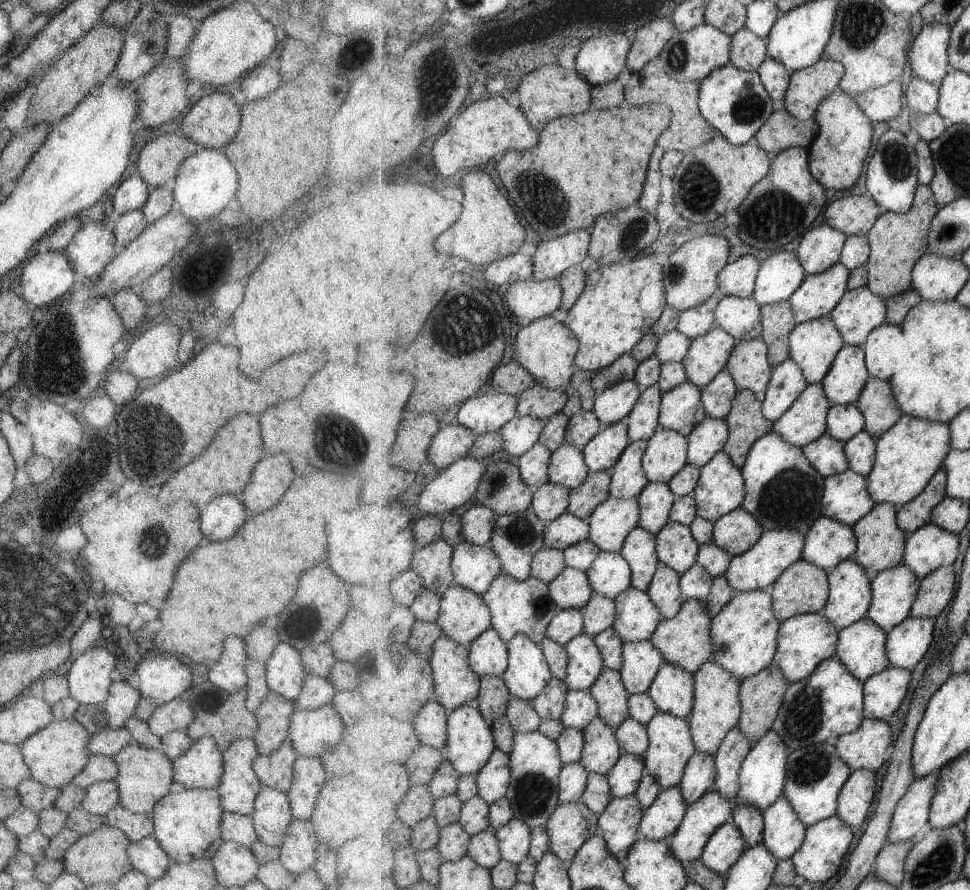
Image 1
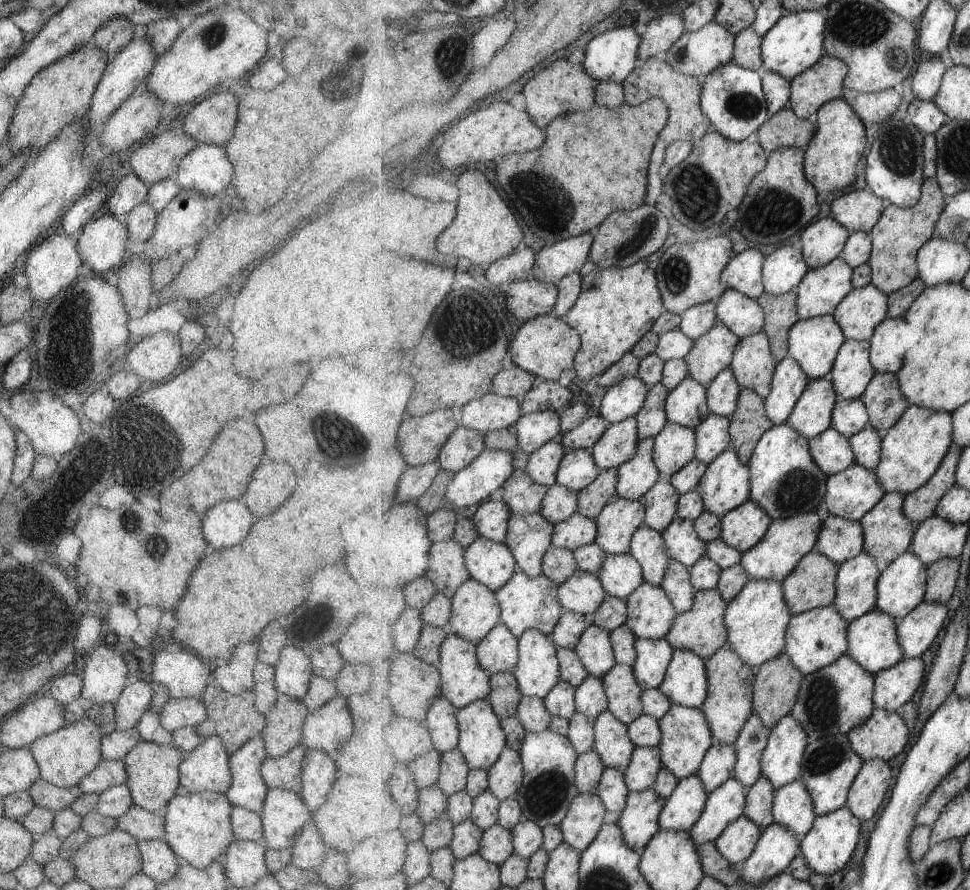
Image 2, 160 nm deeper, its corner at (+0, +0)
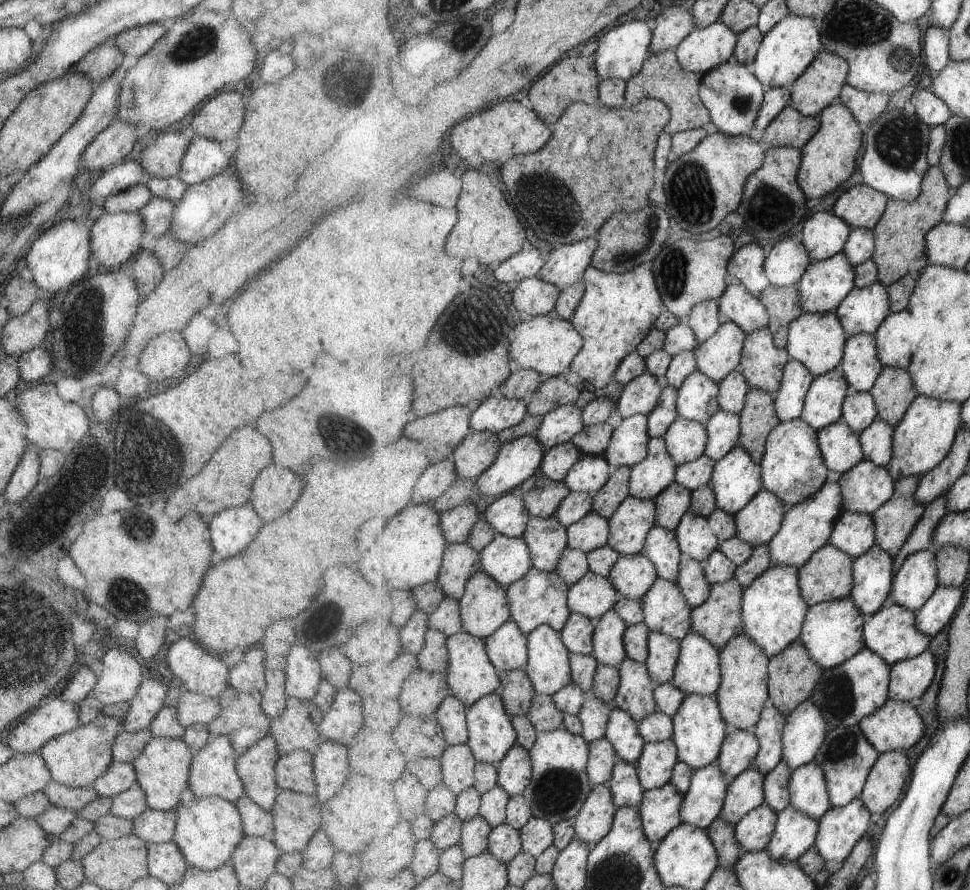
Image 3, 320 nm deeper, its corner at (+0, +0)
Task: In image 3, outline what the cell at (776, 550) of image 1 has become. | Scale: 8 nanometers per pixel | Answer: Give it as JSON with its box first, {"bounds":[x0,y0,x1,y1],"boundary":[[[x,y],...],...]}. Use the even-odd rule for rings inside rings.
{"bounds":[769,480,844,569],"boundary":[[[838,480],[825,483],[809,500],[789,508],[781,530],[769,542],[774,564],[791,565],[800,569],[811,560],[813,554],[828,545],[832,540],[836,522],[844,512],[842,500],[842,488]]]}

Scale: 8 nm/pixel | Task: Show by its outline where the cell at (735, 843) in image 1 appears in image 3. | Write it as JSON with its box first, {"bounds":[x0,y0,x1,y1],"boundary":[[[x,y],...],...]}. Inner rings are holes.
{"bounds":[736,804,778,851],"boundary":[[[763,804],[747,813],[736,826],[736,837],[743,850],[760,851],[767,849],[777,828],[778,812]]]}

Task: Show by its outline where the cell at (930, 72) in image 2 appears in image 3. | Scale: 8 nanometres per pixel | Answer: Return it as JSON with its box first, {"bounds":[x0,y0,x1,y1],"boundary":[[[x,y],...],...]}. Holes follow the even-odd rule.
{"bounds":[925,25,952,76],"boundary":[[[930,25],[925,35],[926,68],[932,76],[938,75],[952,60],[951,31],[941,25]]]}

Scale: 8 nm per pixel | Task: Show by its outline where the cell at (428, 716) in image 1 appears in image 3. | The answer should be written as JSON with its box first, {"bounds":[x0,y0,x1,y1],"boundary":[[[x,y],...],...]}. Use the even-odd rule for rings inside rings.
{"bounds":[435,695,468,745],"boundary":[[[449,695],[438,708],[435,717],[443,727],[444,735],[450,745],[468,744],[468,706],[455,695]]]}

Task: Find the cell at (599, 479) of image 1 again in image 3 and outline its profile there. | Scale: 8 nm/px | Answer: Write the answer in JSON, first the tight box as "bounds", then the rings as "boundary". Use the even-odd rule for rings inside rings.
{"bounds":[593,467,632,519],"boundary":[[[623,467],[613,471],[612,477],[604,488],[594,495],[593,512],[610,519],[632,494],[630,490],[631,476],[631,467]]]}

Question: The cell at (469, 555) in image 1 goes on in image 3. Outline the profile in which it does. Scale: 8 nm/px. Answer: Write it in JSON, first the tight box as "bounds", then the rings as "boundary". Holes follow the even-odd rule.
{"bounds":[481,534,535,588],"boundary":[[[497,534],[488,548],[481,552],[481,556],[483,571],[488,572],[506,588],[525,578],[535,567],[532,550],[525,537]]]}

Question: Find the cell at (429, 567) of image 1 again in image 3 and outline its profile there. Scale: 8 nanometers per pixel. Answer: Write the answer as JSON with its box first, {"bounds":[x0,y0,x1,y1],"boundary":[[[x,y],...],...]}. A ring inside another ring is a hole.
{"bounds":[437,542,482,601],"boundary":[[[468,542],[450,543],[445,551],[444,565],[437,582],[447,596],[460,601],[469,579],[481,570],[482,556]]]}

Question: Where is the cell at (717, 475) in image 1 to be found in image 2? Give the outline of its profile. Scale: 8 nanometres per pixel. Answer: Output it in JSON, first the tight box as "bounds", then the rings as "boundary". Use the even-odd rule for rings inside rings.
{"bounds":[697,446,752,518],"boundary":[[[733,446],[721,453],[703,475],[697,488],[706,510],[723,518],[752,498],[752,474],[749,465],[741,462]]]}

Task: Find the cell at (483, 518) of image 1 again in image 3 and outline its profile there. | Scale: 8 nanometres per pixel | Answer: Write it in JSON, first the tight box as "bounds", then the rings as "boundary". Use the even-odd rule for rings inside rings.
{"bounds":[483,490,532,537],"boundary":[[[520,490],[511,491],[493,501],[483,518],[495,528],[498,534],[523,537],[532,515]]]}

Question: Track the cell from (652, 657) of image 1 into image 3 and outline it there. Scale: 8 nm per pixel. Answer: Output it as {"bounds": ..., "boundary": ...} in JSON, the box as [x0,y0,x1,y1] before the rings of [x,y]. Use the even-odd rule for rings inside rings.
{"bounds":[645,632,680,685],"boundary":[[[650,632],[650,655],[645,663],[647,663],[652,677],[660,685],[670,683],[674,679],[680,657],[680,648],[679,639],[662,632]]]}

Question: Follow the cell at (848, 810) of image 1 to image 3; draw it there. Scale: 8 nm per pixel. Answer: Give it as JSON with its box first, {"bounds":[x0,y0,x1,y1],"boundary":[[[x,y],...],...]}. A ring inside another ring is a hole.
{"bounds":[860,750,913,814],"boundary":[[[904,750],[881,753],[860,796],[872,814],[883,814],[893,804],[902,802],[912,779],[913,767]]]}

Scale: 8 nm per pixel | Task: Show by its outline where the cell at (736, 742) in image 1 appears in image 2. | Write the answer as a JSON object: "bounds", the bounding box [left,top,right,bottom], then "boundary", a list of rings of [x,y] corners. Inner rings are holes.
{"bounds":[734,714,772,788],"boundary":[[[754,714],[745,723],[735,744],[738,750],[738,759],[734,776],[747,788],[751,788],[762,777],[762,758],[768,747],[772,730]]]}

